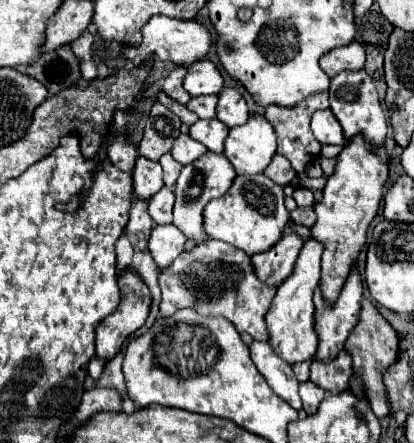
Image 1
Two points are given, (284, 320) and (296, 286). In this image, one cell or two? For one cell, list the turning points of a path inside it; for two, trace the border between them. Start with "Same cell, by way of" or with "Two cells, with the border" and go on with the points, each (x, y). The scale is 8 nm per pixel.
Same cell, by way of (282, 301)

